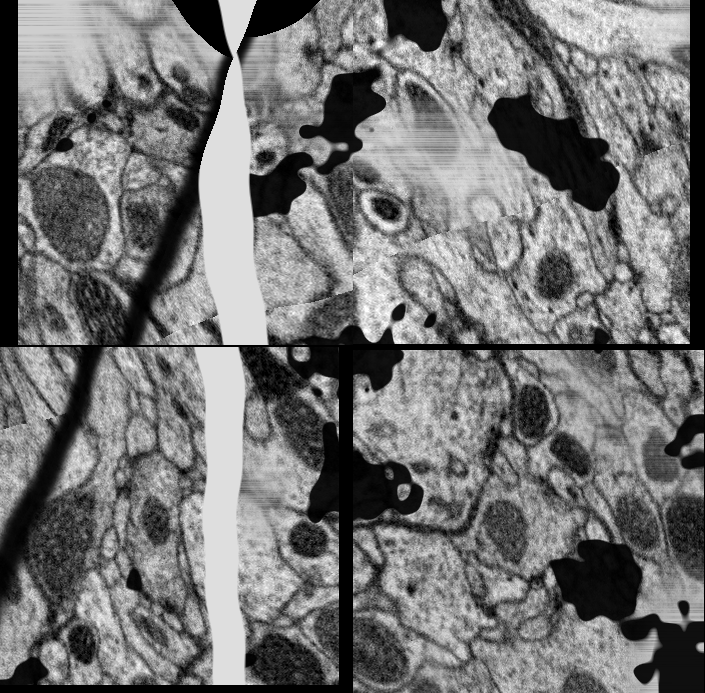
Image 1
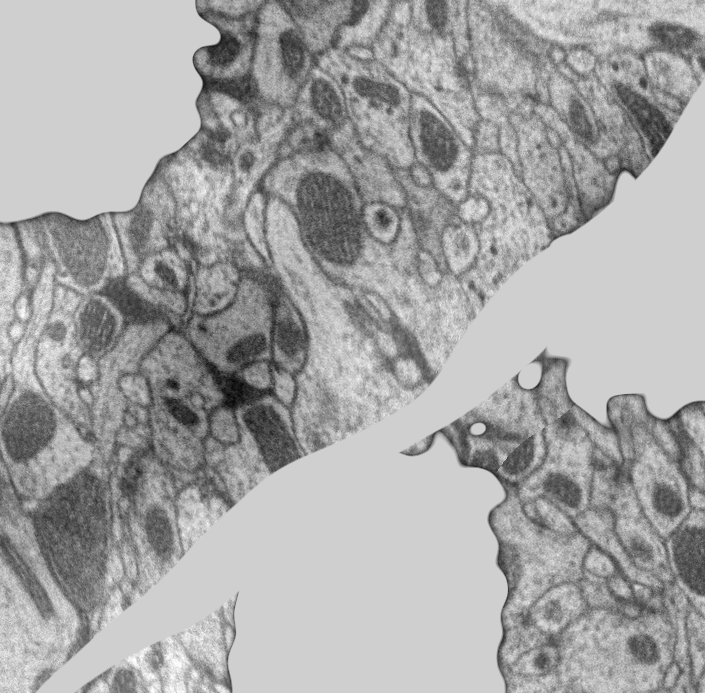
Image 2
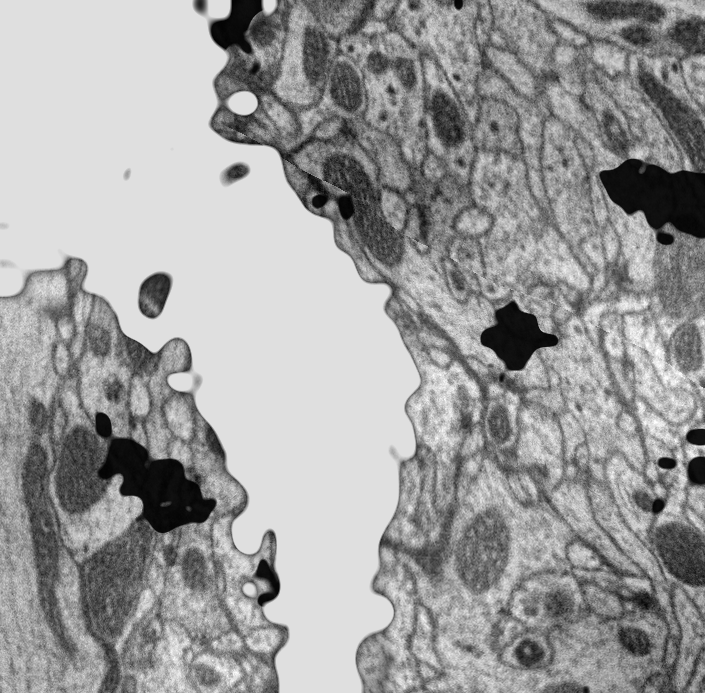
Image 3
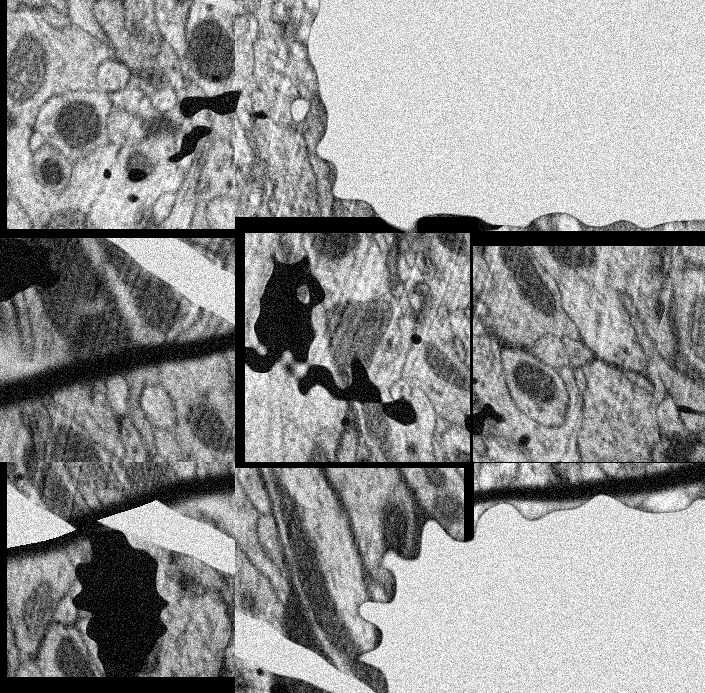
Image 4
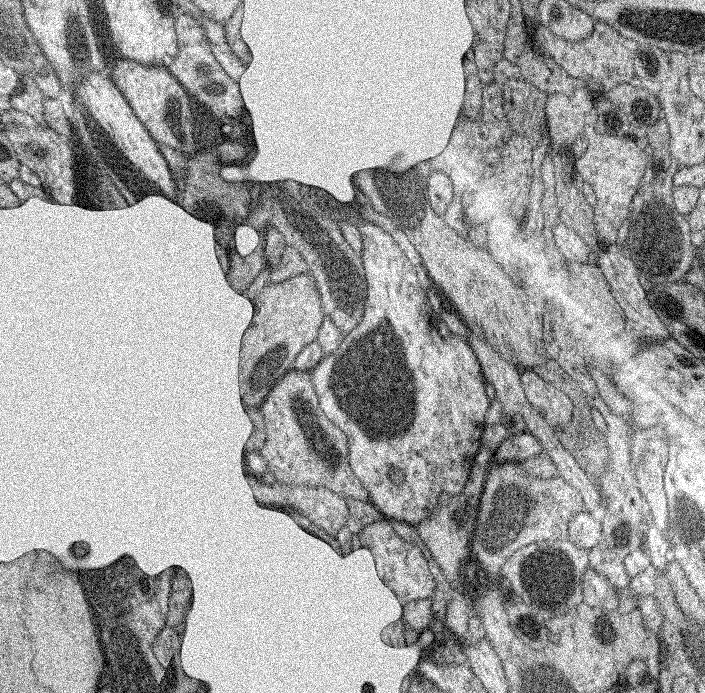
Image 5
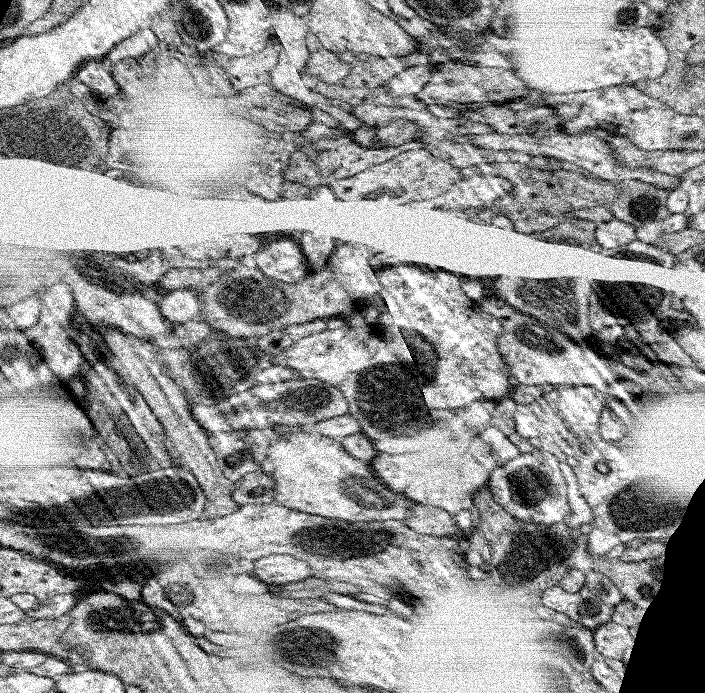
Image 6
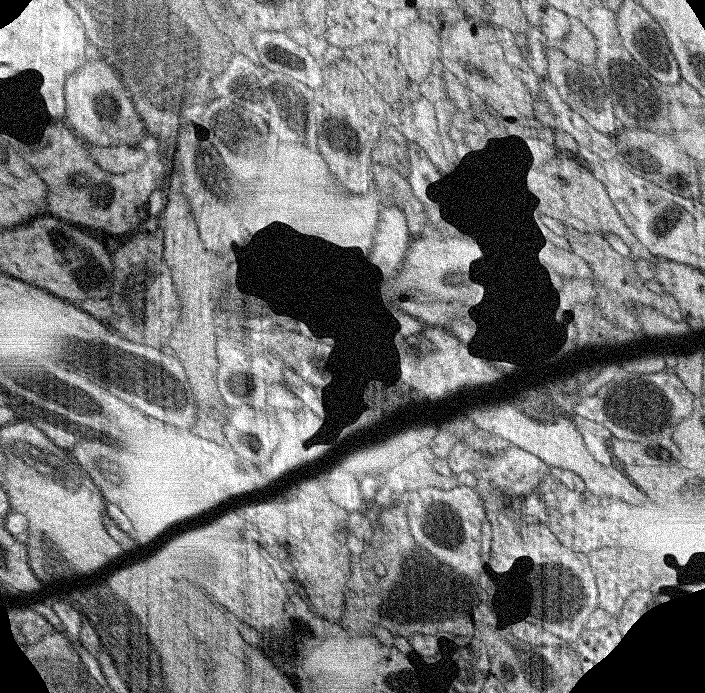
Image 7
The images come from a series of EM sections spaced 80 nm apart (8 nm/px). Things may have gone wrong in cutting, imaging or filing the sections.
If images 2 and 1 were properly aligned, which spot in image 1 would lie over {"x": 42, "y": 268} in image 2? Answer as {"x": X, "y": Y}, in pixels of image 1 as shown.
{"x": 27, "y": 235}

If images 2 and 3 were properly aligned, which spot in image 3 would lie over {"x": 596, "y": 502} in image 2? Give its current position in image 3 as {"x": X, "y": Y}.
{"x": 568, "y": 489}

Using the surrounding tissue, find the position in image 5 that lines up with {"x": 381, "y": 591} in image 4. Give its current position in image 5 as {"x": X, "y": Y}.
{"x": 161, "y": 141}

